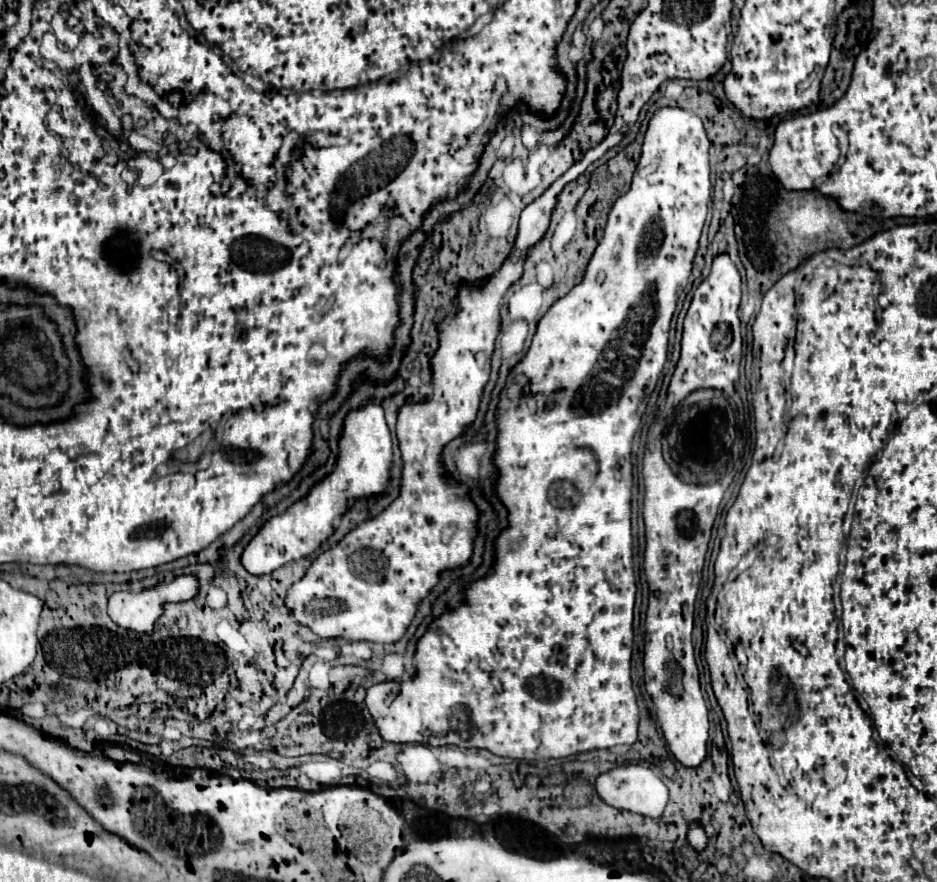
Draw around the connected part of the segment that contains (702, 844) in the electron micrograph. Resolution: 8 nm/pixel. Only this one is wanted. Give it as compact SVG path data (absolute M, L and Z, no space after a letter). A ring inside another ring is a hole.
M692 822L692 824L688 826L686 838L688 838L690 848L696 850L696 852L706 850L706 846L708 846L708 836L706 836L706 830L704 830L704 826L702 826L700 822Z

